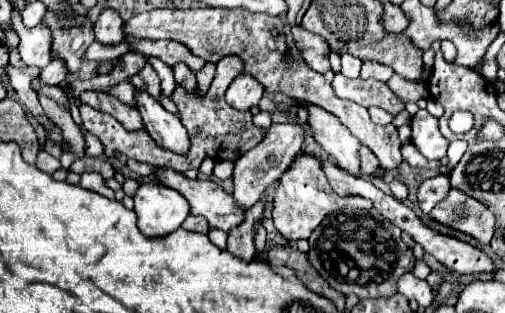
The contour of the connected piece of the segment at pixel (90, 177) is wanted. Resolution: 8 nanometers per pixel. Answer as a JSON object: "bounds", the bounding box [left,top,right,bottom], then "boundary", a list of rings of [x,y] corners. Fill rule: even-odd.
{"bounds":[79,172,115,198],"boundary":[[[85,172],[85,174],[81,174],[81,184],[79,184],[79,186],[85,188],[85,190],[103,194],[103,196],[107,196],[107,198],[115,198],[115,192],[109,190],[109,188],[103,184],[101,174],[97,174],[97,172]]]}

